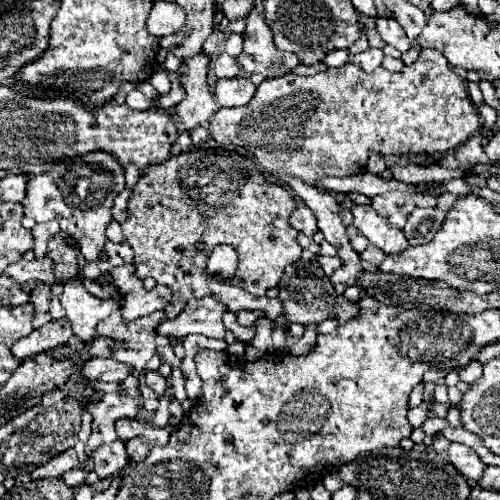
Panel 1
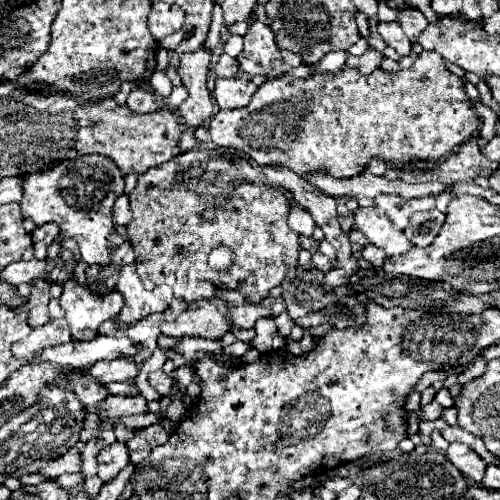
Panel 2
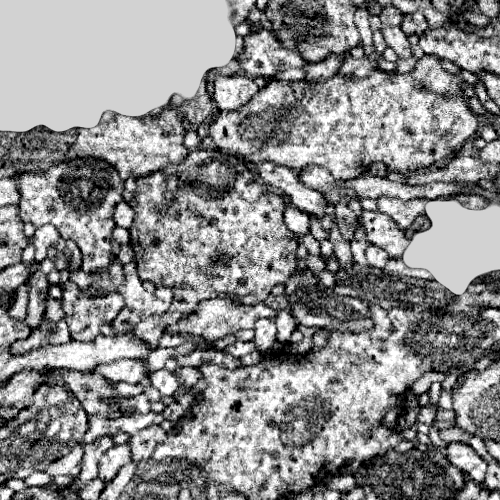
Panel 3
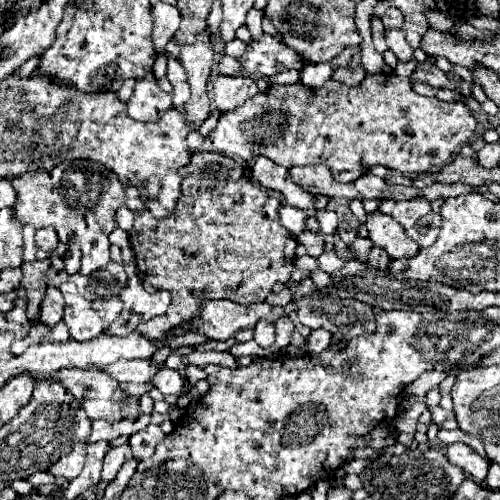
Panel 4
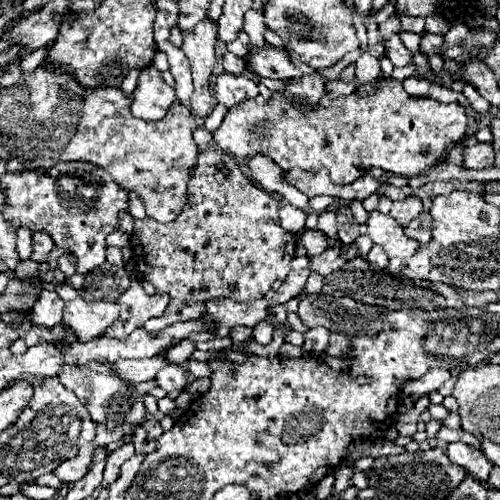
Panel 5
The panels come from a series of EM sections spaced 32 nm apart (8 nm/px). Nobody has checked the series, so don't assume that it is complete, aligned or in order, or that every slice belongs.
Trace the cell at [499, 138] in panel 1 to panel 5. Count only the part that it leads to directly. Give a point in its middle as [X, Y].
[481, 156]

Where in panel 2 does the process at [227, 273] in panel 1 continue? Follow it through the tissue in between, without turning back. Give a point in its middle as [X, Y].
[223, 260]

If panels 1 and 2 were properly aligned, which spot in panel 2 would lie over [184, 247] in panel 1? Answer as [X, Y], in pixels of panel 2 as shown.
[184, 247]

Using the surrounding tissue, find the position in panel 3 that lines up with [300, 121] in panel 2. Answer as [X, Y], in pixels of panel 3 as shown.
[300, 121]

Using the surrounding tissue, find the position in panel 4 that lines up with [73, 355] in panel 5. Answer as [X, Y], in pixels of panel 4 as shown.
[73, 354]

